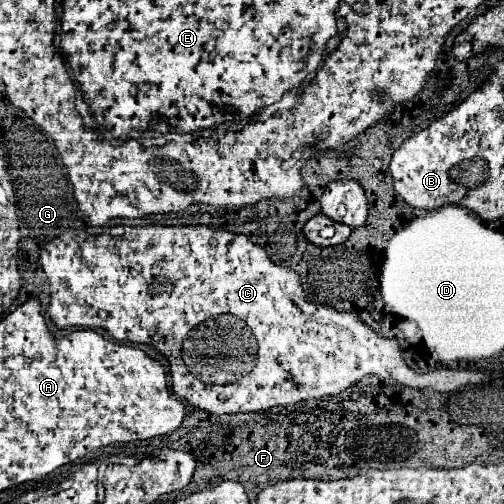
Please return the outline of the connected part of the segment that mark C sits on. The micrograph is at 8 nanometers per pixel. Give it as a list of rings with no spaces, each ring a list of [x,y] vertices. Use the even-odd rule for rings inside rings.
[[[145,226],[127,228],[123,236],[91,236],[83,230],[73,230],[57,236],[43,248],[41,266],[51,286],[47,314],[57,330],[73,326],[103,328],[117,342],[153,346],[169,362],[175,396],[209,414],[261,412],[271,406],[341,394],[367,374],[377,374],[387,384],[399,382],[401,386],[433,388],[437,392],[451,392],[469,382],[487,380],[485,374],[469,370],[413,372],[405,364],[397,340],[379,338],[355,312],[339,314],[335,308],[317,303],[317,310],[307,318],[289,300],[306,297],[297,272],[273,264],[267,252],[249,242],[247,236],[225,232],[223,228]],[[99,312],[107,312],[107,318]]]

